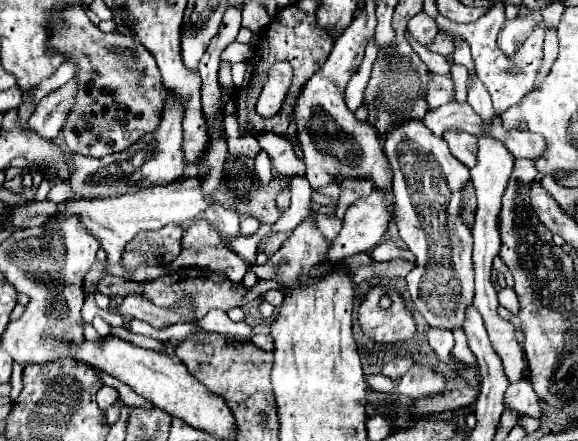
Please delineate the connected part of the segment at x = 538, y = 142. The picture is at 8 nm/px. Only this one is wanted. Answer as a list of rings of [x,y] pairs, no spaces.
[[[498,118],[494,122],[494,136],[500,138],[500,141],[514,154],[514,158],[530,158],[534,160],[544,152],[544,138],[541,135],[532,132],[520,132],[520,130],[506,131]]]

